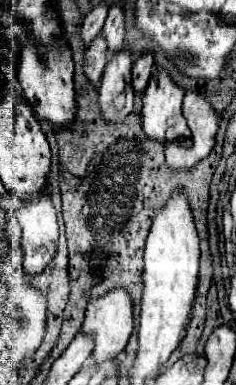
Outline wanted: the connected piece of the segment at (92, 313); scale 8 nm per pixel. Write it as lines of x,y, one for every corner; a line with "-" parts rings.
112,289
88,305
86,319
82,325
82,335
90,335
94,341
94,349
92,349
94,363
116,359
118,353
124,351
130,333
132,333
132,301
124,289

